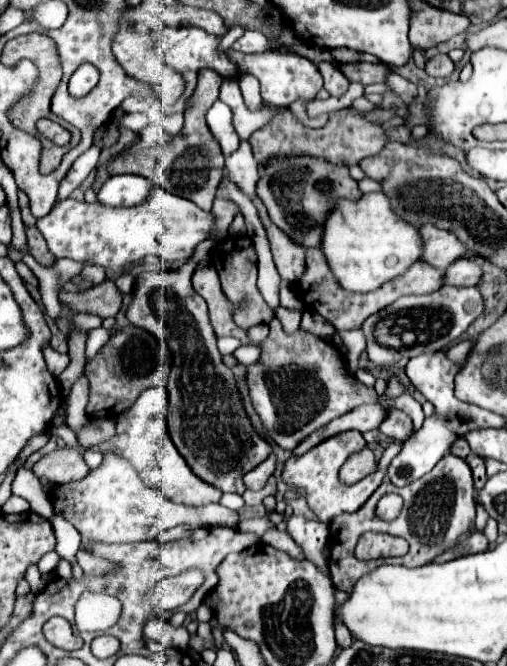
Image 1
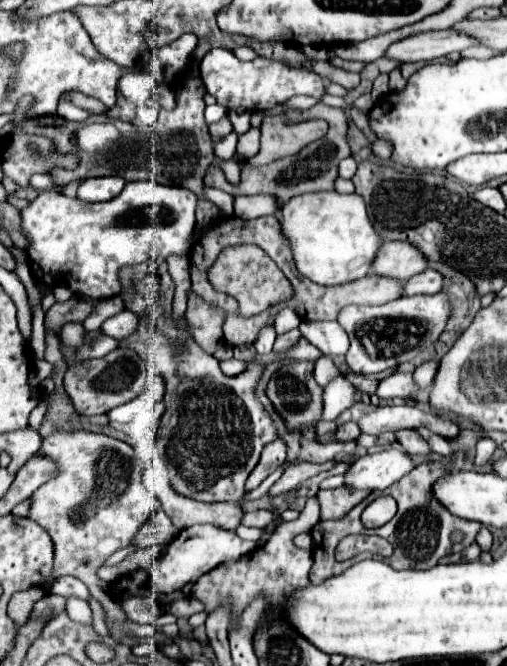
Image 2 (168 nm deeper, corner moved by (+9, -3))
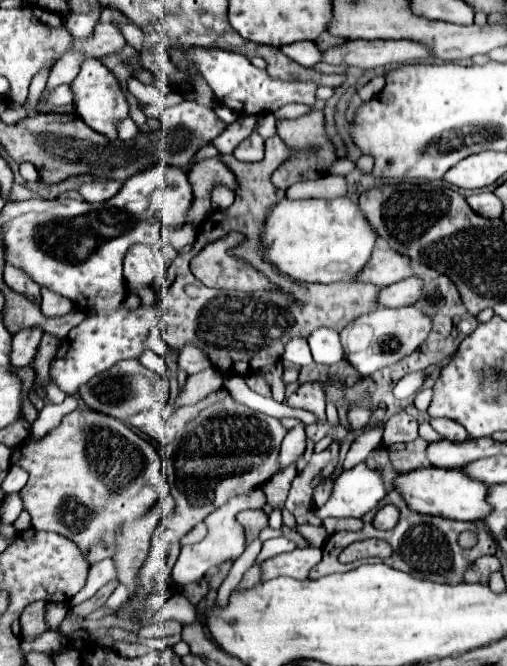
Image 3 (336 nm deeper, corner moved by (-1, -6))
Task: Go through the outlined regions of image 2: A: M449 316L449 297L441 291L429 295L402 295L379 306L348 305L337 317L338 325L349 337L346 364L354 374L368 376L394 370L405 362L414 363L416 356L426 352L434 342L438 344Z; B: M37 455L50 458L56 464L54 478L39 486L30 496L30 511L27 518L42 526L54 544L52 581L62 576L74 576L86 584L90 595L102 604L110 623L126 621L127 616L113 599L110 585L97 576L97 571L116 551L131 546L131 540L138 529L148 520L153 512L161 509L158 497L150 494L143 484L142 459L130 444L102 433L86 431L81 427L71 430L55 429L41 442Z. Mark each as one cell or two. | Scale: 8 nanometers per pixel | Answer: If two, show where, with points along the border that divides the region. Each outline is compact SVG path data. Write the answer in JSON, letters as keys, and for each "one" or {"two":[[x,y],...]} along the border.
{"A":"one","B":"one"}

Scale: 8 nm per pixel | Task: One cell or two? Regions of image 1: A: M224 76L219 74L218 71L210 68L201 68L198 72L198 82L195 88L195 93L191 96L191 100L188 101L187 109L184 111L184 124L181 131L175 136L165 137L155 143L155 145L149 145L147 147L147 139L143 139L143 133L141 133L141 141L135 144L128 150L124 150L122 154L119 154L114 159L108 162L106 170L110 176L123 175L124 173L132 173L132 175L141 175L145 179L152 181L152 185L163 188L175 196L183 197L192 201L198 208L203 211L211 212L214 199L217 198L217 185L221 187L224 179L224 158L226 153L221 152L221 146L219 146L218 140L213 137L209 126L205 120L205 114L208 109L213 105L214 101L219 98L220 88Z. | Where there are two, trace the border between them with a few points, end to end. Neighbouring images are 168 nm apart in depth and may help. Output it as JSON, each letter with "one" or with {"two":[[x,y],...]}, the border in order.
{"A":"one"}

